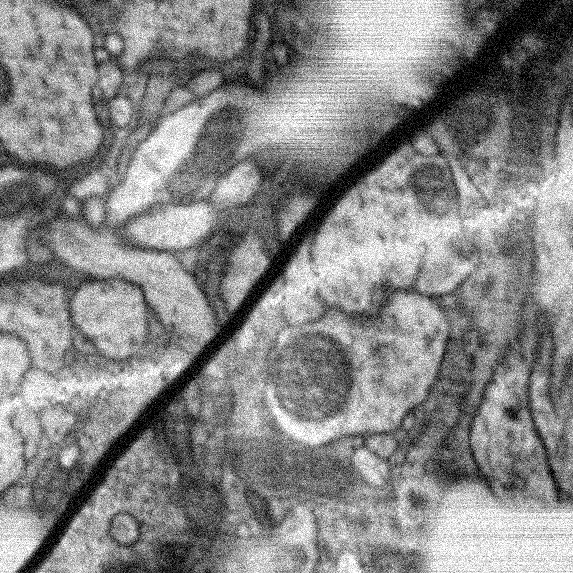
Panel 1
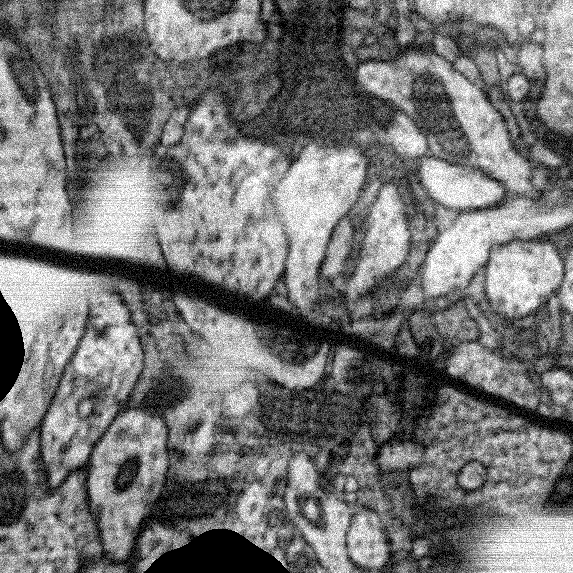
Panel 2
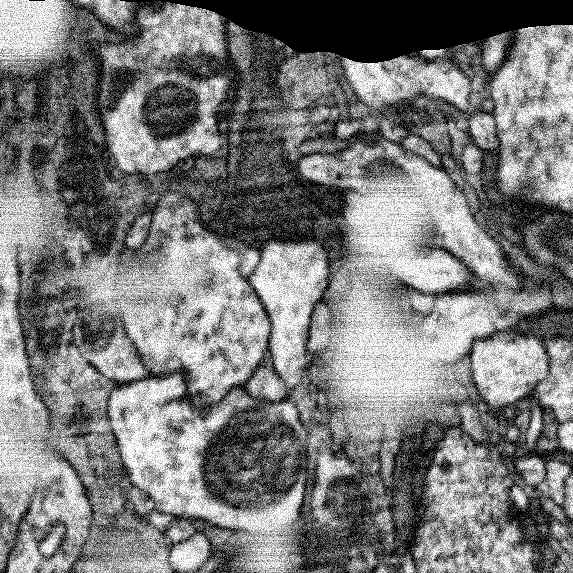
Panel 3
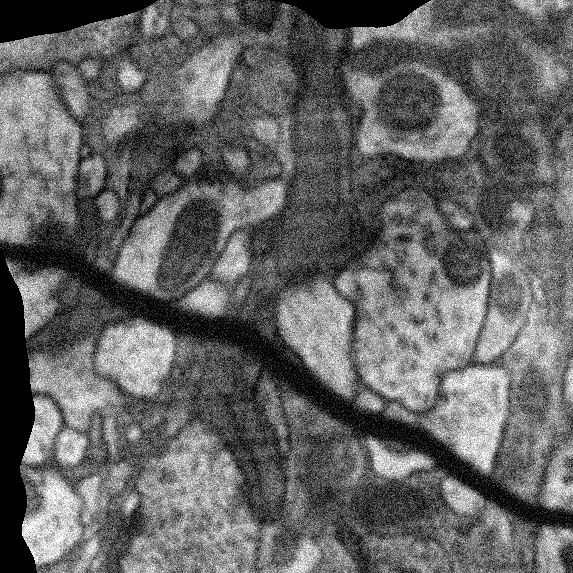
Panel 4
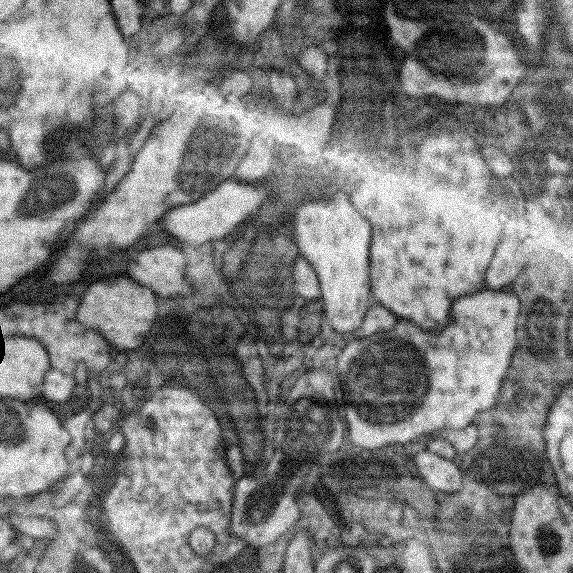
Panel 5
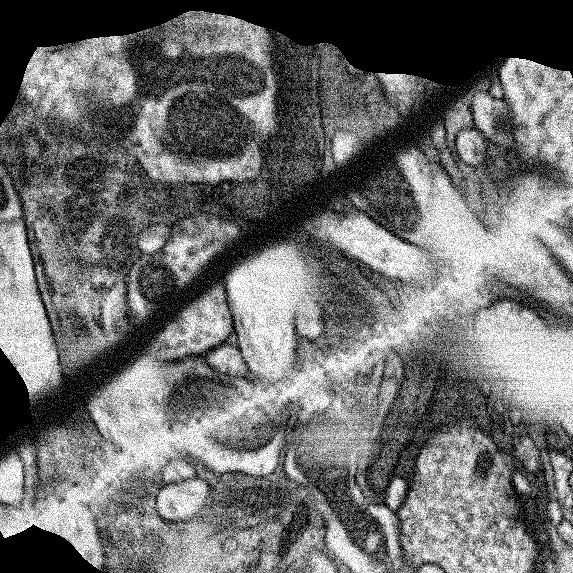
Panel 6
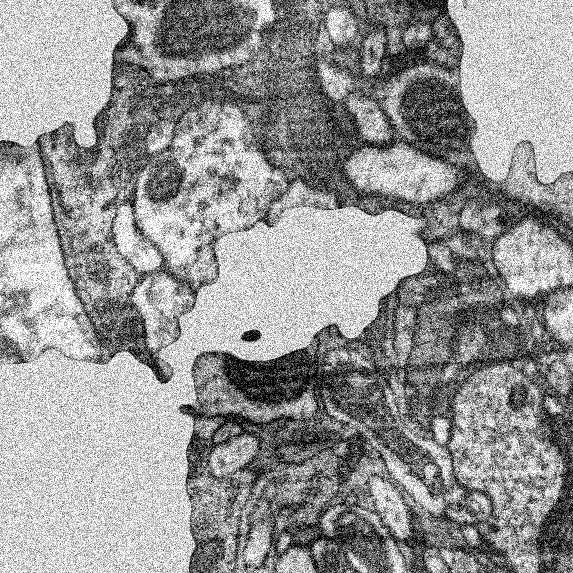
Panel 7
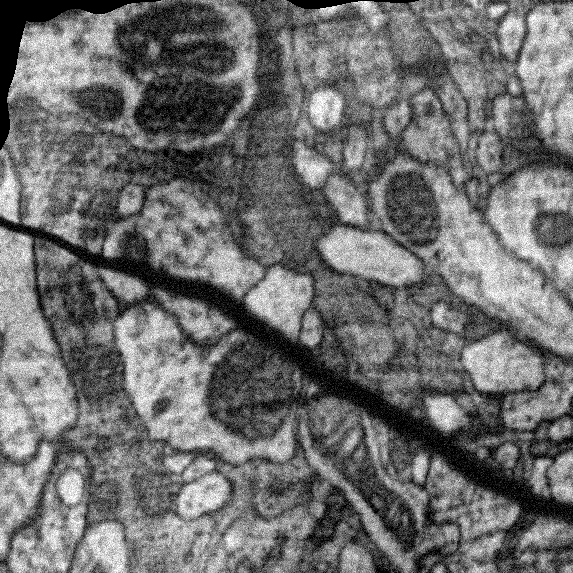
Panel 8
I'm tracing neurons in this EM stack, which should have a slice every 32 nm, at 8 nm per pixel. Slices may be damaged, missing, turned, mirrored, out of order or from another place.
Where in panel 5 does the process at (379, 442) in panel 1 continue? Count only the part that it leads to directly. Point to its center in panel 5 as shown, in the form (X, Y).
(437, 446)

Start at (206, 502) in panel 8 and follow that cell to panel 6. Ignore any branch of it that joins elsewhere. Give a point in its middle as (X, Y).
(176, 504)

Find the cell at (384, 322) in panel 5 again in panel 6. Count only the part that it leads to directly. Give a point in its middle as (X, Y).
(227, 360)

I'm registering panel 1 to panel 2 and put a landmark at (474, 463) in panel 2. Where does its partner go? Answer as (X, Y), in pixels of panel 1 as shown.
(122, 515)

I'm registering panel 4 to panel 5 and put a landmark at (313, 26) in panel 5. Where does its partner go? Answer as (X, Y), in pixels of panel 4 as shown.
(267, 93)

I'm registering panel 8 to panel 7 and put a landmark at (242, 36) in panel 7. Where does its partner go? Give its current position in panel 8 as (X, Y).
(217, 120)

